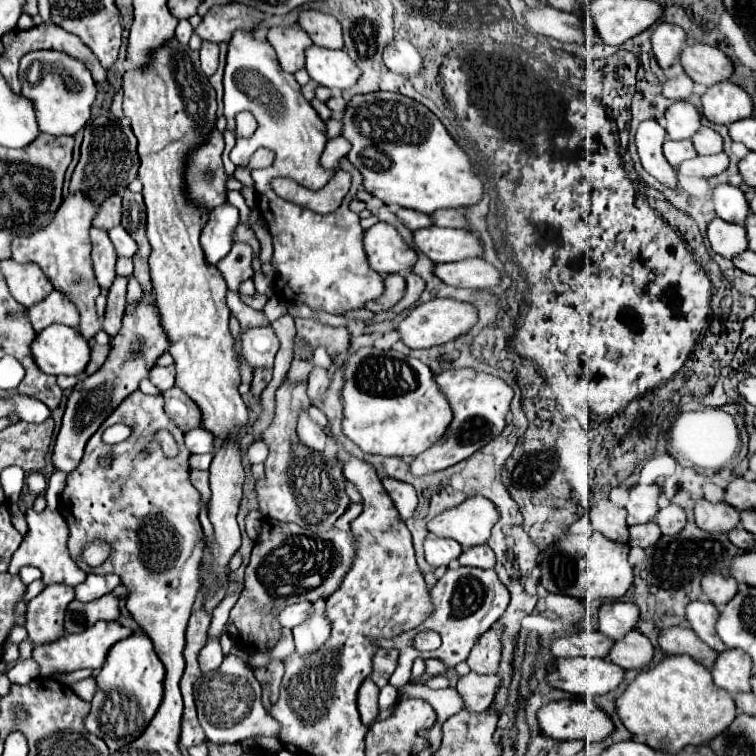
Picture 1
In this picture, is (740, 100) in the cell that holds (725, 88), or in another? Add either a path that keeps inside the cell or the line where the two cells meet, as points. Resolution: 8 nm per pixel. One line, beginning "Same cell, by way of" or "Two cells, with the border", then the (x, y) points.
Same cell, by way of (735, 91)

